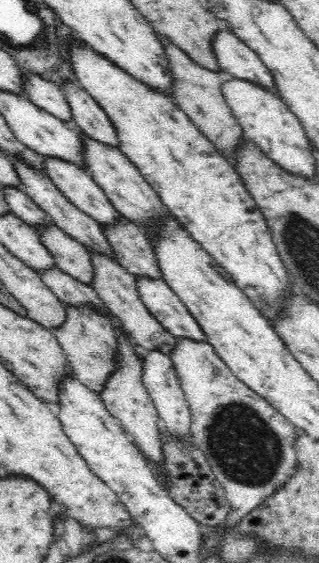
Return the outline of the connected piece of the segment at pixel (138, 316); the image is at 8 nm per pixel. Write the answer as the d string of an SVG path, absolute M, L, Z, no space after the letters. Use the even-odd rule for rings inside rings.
M94 254L91 257L94 265L94 278L90 285L97 292L100 300L104 302L105 307L116 315L121 326L125 328L128 336L137 346L169 356L176 346L177 338L170 334L142 303L137 291L136 278L116 260Z

